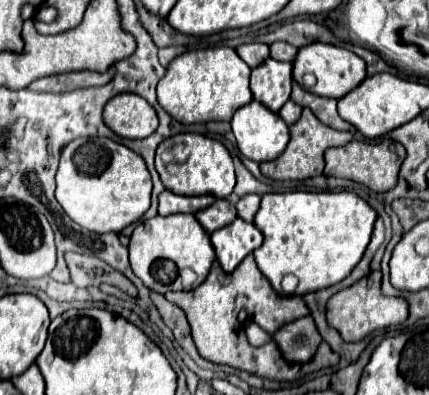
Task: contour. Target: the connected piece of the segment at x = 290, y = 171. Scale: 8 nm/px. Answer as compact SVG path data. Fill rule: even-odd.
M306 107L302 111L302 117L292 125L290 129L290 143L284 149L284 153L268 163L260 163L260 169L266 177L270 179L308 179L308 177L316 177L322 175L324 171L324 151L328 147L340 147L352 141L352 133L346 131L336 131L332 127L326 127L324 123L320 123L314 113Z

